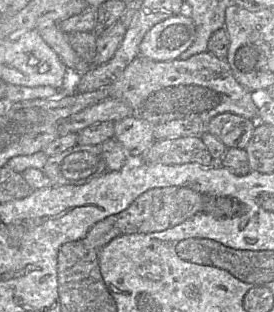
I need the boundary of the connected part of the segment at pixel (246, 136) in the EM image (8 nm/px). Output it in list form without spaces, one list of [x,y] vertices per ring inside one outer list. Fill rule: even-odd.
[[[225,112],[208,123],[207,131],[218,138],[227,148],[245,149],[252,137],[257,120]]]

